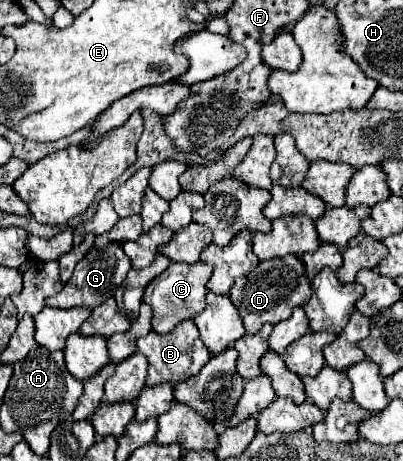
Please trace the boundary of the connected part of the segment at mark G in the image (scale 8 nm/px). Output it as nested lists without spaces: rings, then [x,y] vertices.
[[[109,242],[105,248],[97,250],[91,248],[89,254],[77,262],[71,280],[63,286],[63,290],[55,296],[47,298],[47,306],[51,308],[75,308],[75,306],[85,306],[85,308],[95,308],[101,302],[105,302],[107,298],[111,298],[115,294],[115,290],[119,288],[119,284],[125,280],[127,272],[131,270],[131,262],[129,258],[125,258],[125,252],[121,250],[121,244],[117,242]]]

